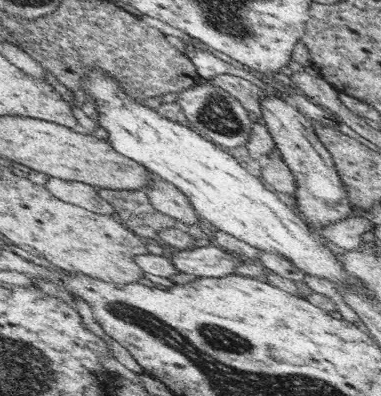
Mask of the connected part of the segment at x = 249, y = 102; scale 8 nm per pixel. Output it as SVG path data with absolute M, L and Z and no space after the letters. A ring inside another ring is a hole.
M224 74L218 75L212 80L202 79L200 85L203 85L203 83L211 83L211 85L230 93L230 96L238 99L238 102L242 103L242 106L247 109L249 116L254 120L260 120L260 100L262 100L264 93L250 81L236 77L236 75Z

